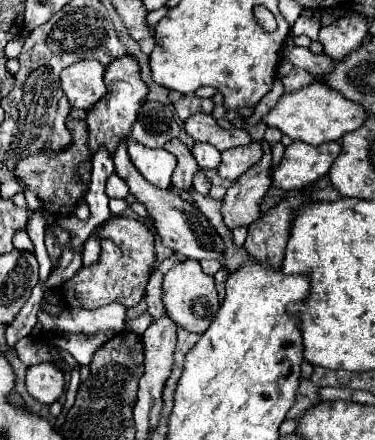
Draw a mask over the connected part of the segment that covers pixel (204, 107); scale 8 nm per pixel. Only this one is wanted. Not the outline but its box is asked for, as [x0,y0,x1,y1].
[173,94,215,120]

